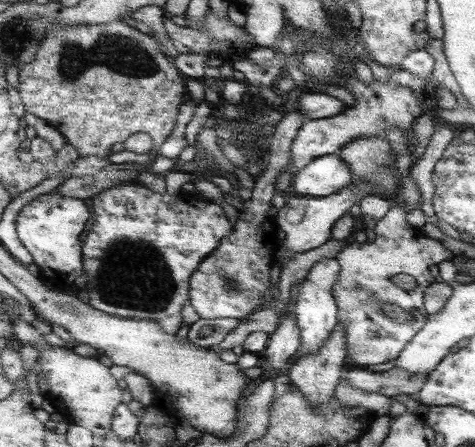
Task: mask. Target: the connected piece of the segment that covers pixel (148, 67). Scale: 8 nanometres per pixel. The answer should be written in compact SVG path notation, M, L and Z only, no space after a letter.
M113 20L105 25L91 26L53 26L47 30L47 35L43 38L43 42L39 42L39 50L35 54L35 60L29 62L28 65L19 69L19 88L20 97L24 103L24 109L27 113L38 117L39 120L47 122L55 130L59 131L66 139L66 143L73 145L80 157L89 157L96 155L97 157L109 157L113 152L111 147L115 143L124 142L128 137L134 136L137 133L145 133L151 136L153 140L153 149L159 149L160 145L170 136L175 129L175 121L180 113L180 105L187 97L185 77L179 73L179 70L173 65L170 56L162 53L161 46L153 35L144 35L136 28L129 27L121 20Z

